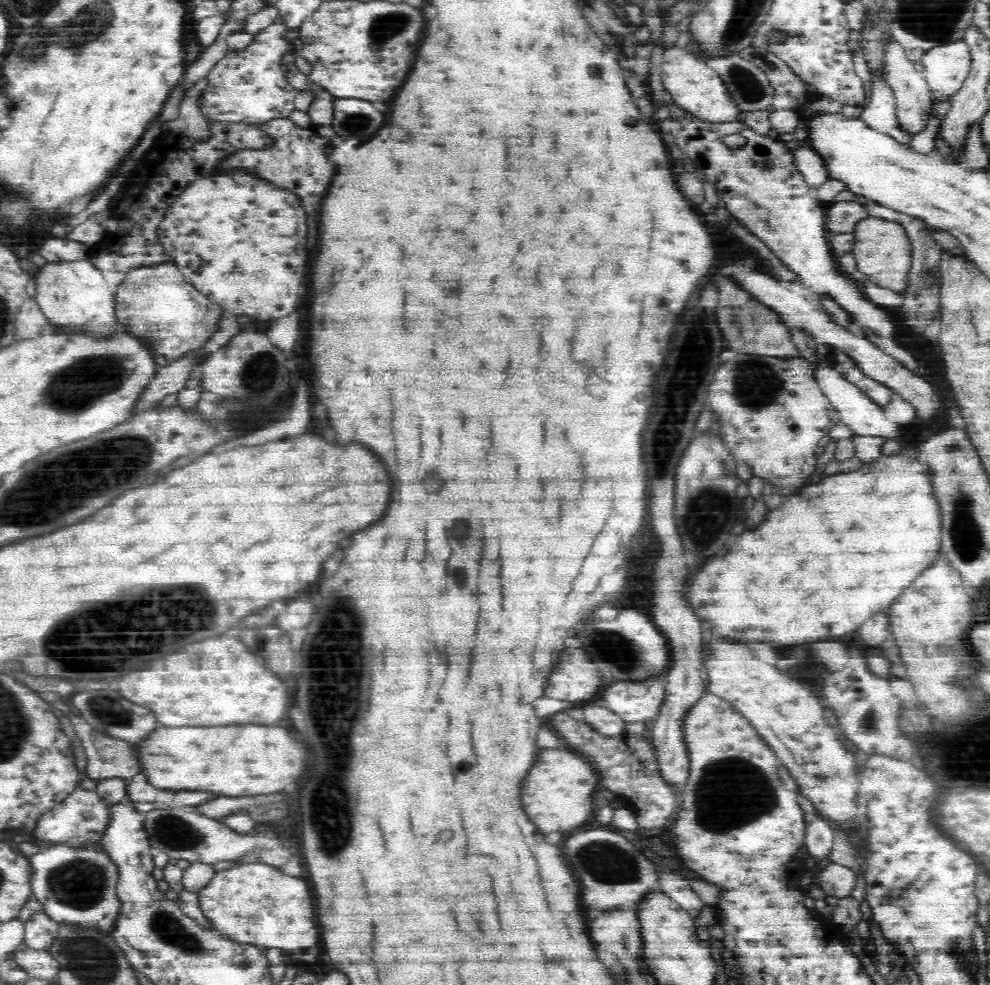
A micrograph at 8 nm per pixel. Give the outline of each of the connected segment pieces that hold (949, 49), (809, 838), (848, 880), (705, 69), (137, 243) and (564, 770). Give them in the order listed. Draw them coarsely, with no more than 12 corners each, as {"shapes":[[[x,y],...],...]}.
{"shapes":[[[963,40],[926,51],[921,64],[933,102],[962,88],[971,69]],[[804,814],[805,847],[818,861],[830,854],[830,819]],[[830,861],[815,882],[827,895],[852,893],[854,870]],[[686,48],[664,52],[661,81],[696,119],[742,123],[722,77]],[[256,123],[155,138],[116,196],[102,270],[172,263],[159,228],[182,188],[276,146]],[[540,750],[520,786],[544,834],[580,826],[596,774],[566,750]]]}

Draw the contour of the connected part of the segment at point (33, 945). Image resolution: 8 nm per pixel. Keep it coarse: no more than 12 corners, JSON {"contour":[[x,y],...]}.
{"contour":[[44,912],[25,922],[25,943],[48,949],[61,923]]}

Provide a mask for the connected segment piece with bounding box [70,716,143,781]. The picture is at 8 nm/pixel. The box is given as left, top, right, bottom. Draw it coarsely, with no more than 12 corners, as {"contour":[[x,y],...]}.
{"contour":[[70,722],[98,781],[142,772],[138,744]]}

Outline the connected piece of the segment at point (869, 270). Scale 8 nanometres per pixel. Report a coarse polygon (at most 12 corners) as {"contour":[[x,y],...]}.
{"contour":[[895,220],[854,224],[854,268],[900,293],[910,239]]}

